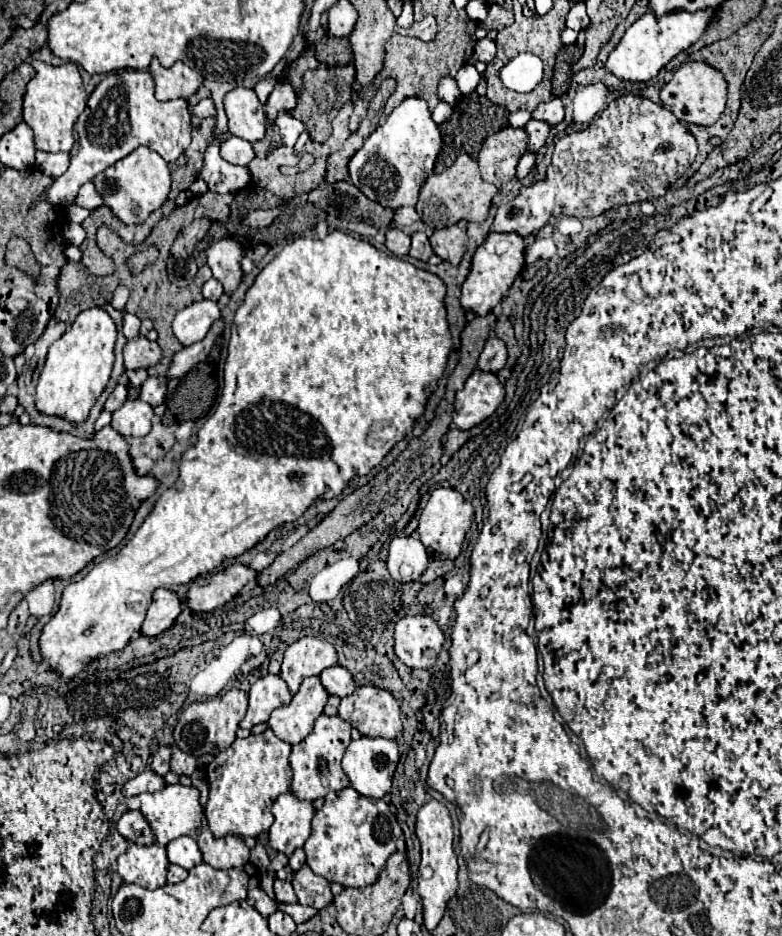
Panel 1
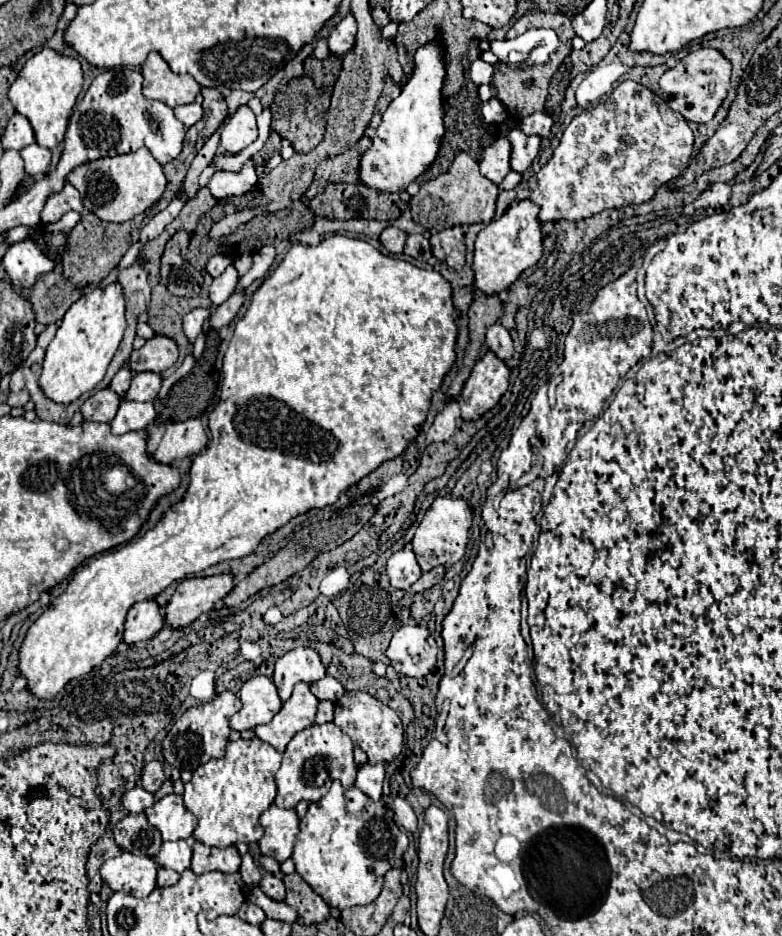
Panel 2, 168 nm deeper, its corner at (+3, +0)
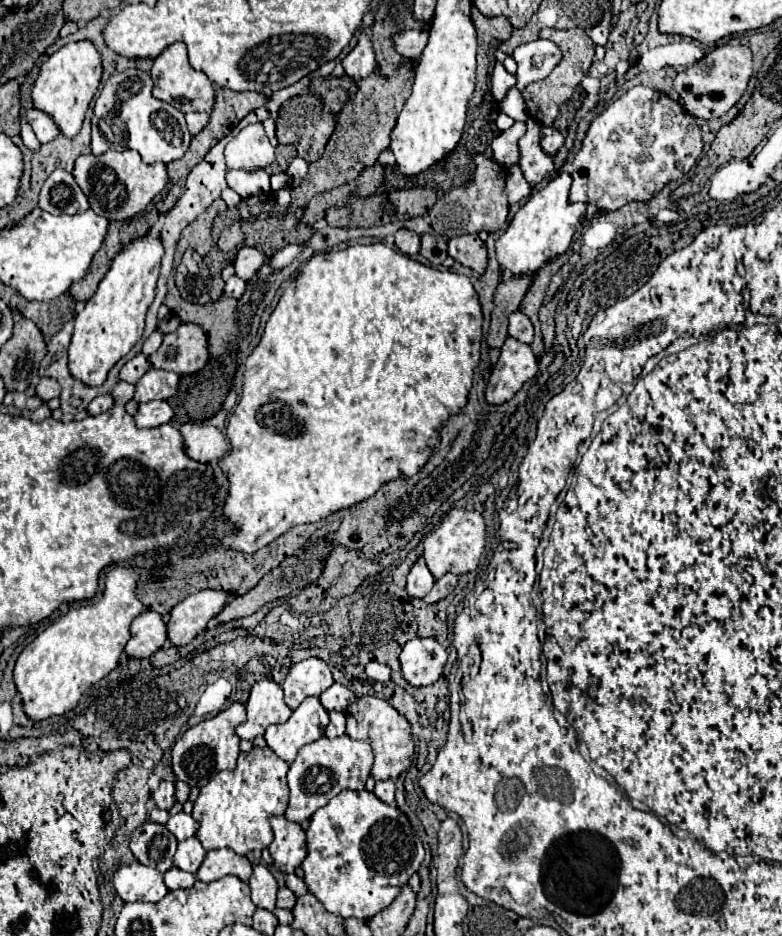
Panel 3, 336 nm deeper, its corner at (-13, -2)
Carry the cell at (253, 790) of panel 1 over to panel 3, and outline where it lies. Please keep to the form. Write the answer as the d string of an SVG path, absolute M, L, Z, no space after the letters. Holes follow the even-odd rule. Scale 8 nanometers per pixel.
M254 747L250 753L238 755L238 767L234 771L224 771L212 777L208 785L200 789L192 809L192 817L200 823L196 837L202 847L206 851L228 847L236 855L268 847L274 839L268 817L282 815L288 807L286 773L288 763L282 761L272 749Z

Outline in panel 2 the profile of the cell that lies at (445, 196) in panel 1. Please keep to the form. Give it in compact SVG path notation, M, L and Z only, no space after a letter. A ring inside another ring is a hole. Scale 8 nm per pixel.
M460 153L446 173L426 181L420 187L420 191L410 199L410 211L414 223L422 225L430 233L436 233L462 223L490 223L496 211L496 197L498 187L480 175L478 163L468 153Z

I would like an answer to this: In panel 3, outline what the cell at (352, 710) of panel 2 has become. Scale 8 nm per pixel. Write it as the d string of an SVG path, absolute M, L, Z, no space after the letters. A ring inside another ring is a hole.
M370 695L356 699L346 709L346 735L350 739L362 739L370 743L372 753L374 753L374 765L372 765L370 775L376 781L396 779L402 771L406 771L412 765L414 741L410 735L410 723L384 699L370 697Z

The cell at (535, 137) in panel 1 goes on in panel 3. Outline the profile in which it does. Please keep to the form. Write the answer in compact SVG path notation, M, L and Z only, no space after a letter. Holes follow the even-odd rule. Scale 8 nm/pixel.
M532 117L526 119L528 131L520 139L520 169L524 173L524 179L528 181L530 187L536 187L546 175L554 173L554 163L552 157L548 157L540 149L540 123L534 121Z

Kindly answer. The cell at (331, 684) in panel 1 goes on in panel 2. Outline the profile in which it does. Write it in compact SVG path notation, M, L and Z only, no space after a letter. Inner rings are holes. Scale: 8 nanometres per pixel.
M326 675L324 679L312 683L310 689L312 689L312 693L314 693L320 701L322 701L322 699L338 701L338 699L344 695L344 691L346 691L346 689L342 687L342 683L340 683L336 677L332 677L332 675Z

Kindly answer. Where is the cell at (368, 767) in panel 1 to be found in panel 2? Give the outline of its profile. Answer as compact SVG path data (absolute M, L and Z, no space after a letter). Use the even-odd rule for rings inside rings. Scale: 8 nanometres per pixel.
M364 763L358 765L358 775L356 775L356 787L366 793L370 799L380 801L382 797L382 781L384 781L384 765L386 763Z

